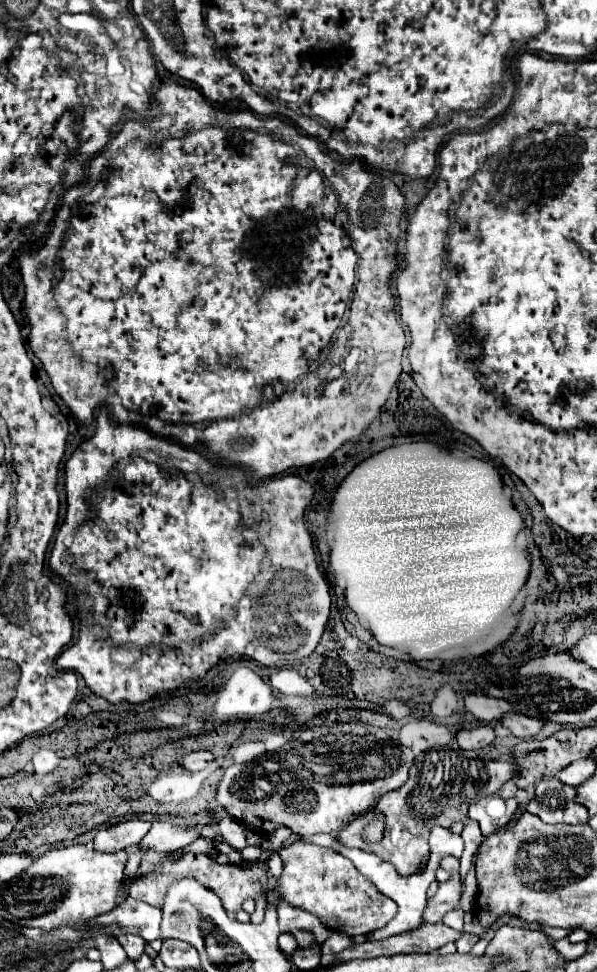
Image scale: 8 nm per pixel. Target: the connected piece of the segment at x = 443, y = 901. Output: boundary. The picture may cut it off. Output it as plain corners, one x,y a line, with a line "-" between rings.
451,875
451,881
439,883
439,891
427,901
427,907
423,911
423,923
441,923
445,913
459,909
459,889
459,875

